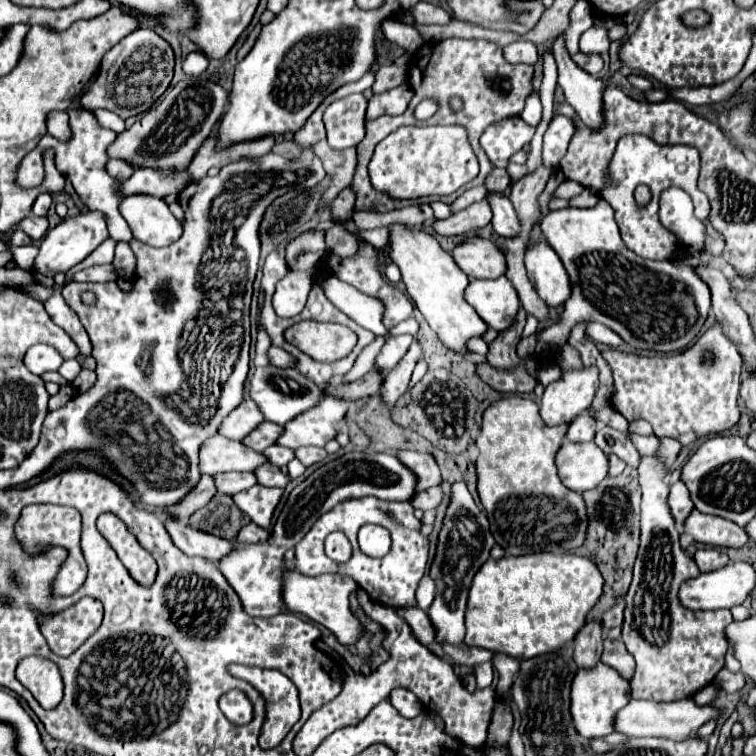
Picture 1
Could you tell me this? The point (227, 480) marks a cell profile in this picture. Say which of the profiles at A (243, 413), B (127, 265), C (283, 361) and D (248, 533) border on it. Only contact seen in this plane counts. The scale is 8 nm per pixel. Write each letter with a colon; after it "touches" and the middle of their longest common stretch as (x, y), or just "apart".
A: apart
B: apart
C: apart
D: apart

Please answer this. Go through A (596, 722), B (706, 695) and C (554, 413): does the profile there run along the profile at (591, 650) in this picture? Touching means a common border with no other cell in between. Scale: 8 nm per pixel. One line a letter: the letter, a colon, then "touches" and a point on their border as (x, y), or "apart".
A: touches (590, 666)
B: apart
C: apart

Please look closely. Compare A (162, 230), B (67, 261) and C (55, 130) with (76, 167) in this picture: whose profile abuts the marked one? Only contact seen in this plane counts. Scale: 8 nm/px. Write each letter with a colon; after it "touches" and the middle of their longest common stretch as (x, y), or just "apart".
A: touches (125, 219)
B: touches (106, 219)
C: touches (70, 129)

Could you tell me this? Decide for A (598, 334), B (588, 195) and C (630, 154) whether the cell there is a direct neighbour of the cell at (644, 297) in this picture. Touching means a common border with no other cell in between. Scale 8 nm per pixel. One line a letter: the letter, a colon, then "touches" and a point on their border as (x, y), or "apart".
A: touches (609, 328)
B: touches (584, 207)
C: touches (623, 240)

